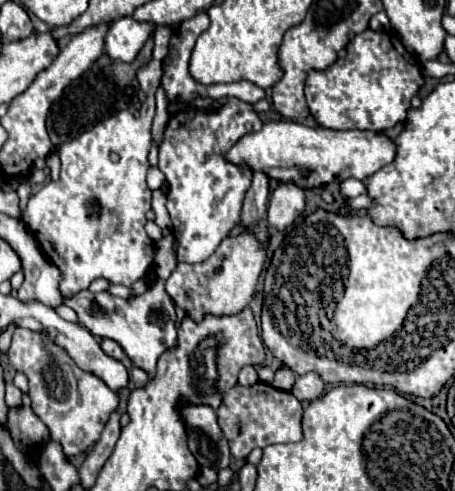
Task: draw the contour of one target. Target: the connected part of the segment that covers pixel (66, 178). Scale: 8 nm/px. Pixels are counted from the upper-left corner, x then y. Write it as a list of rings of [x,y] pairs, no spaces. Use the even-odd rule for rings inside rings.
[[[169,26],[155,28],[153,58],[137,70],[140,88],[147,96],[139,118],[129,112],[119,112],[75,140],[61,144],[59,180],[49,182],[33,194],[21,216],[45,256],[59,268],[59,290],[63,298],[73,298],[89,288],[95,278],[131,286],[151,270],[155,242],[145,232],[145,212],[151,210],[151,190],[145,184],[145,174],[152,144],[155,92],[161,82],[163,60],[169,54],[171,32]]]

